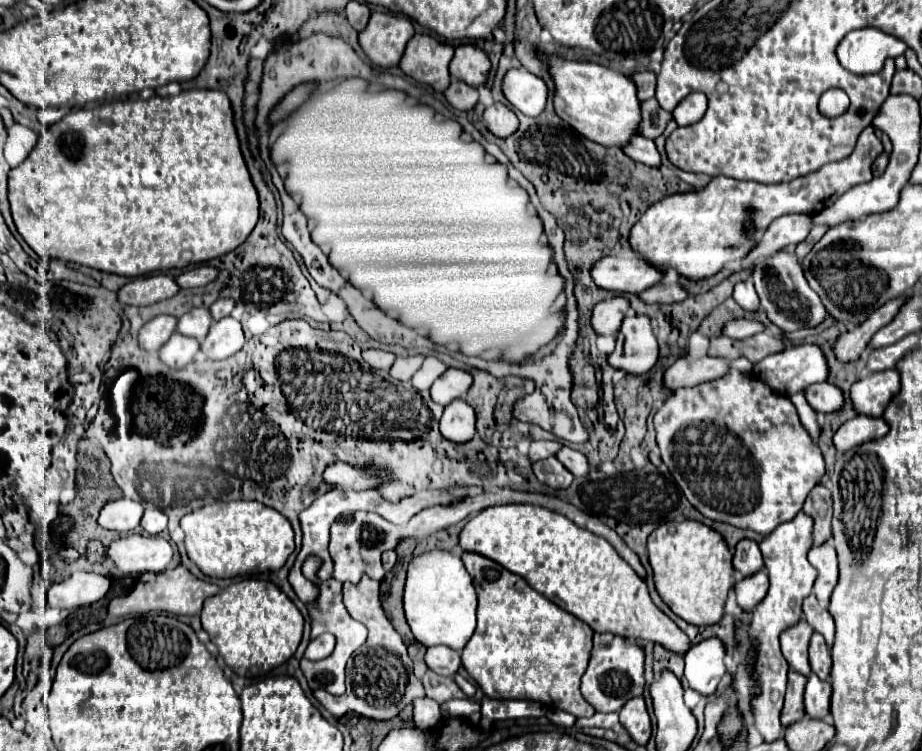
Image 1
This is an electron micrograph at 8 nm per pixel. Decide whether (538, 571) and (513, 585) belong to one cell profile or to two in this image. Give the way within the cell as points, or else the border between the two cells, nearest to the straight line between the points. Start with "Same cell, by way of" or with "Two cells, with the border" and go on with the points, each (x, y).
Two cells, with the border (505, 569), (518, 576), (522, 576), (534, 590), (537, 590), (542, 596), (548, 597), (550, 602), (573, 614)

